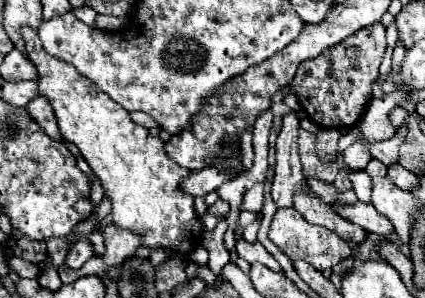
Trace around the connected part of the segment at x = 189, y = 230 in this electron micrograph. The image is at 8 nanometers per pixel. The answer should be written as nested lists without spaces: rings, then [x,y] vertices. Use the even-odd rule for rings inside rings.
[[[22,28],[22,36],[26,38],[28,60],[40,74],[40,94],[50,98],[62,136],[78,146],[82,158],[98,176],[104,194],[112,202],[112,224],[138,234],[142,246],[152,252],[162,248],[172,254],[188,256],[194,250],[194,244],[200,244],[204,236],[202,220],[194,210],[194,196],[180,186],[190,170],[176,164],[166,154],[164,142],[158,136],[152,136],[144,126],[134,124],[122,106],[112,98],[106,98],[92,82],[86,82],[74,66],[50,58],[46,50],[42,50],[34,30]]]

